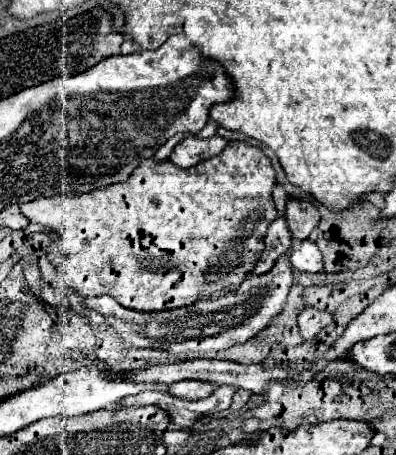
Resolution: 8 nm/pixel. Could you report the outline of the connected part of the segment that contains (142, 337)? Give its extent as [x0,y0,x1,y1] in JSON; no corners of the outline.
[88,254,292,354]

